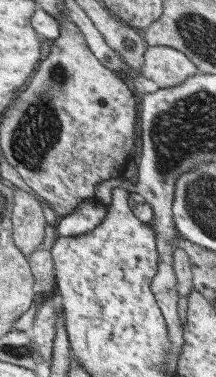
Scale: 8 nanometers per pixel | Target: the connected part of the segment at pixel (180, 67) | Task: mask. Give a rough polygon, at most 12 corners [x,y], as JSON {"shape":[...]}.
{"shape":[[147,46],[138,70],[159,88],[198,72],[185,53]]}

